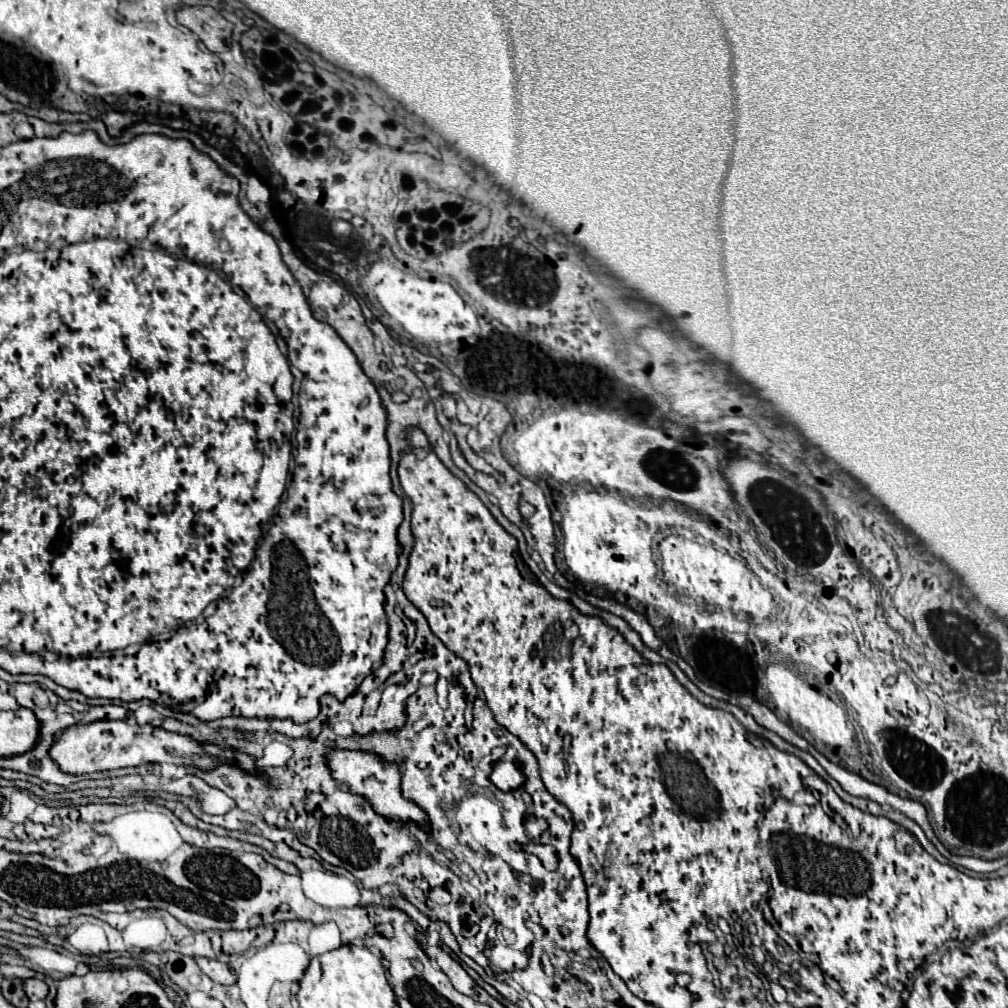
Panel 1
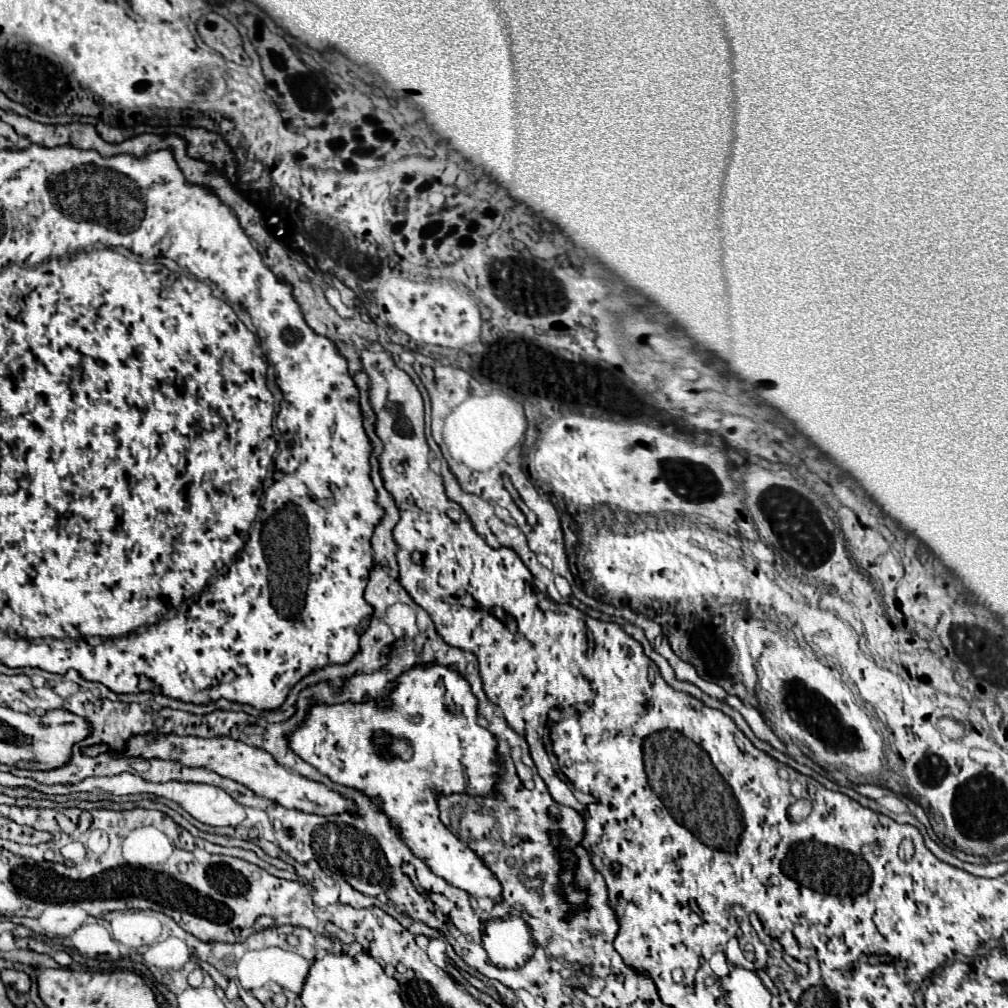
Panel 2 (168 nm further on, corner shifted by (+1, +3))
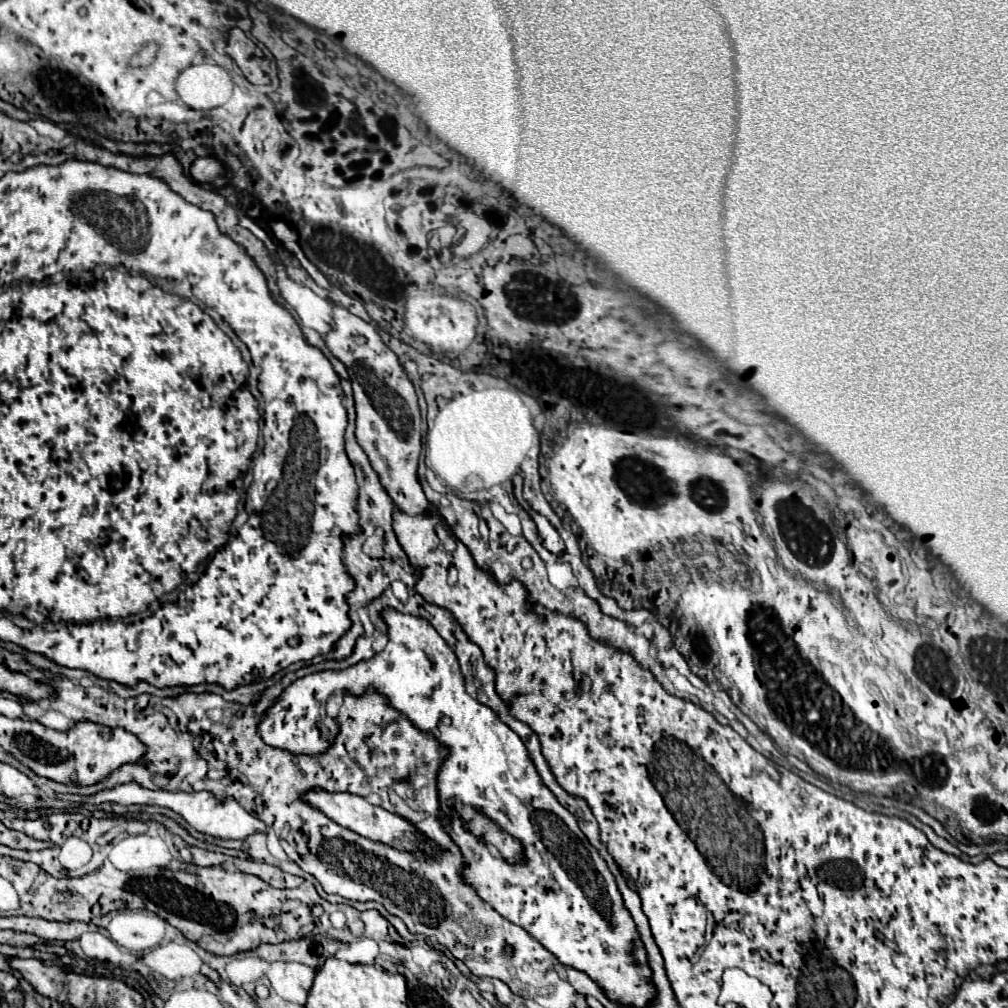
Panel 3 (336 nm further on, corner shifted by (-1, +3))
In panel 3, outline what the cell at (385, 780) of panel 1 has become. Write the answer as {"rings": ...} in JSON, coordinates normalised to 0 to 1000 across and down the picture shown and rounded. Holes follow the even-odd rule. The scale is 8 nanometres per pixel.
{"rings":[[[380,606],[380,614],[386,622],[386,638],[366,656],[358,656],[340,666],[318,666],[310,668],[283,684],[277,695],[267,703],[265,711],[257,719],[257,727],[261,735],[269,741],[283,743],[291,749],[318,749],[322,747],[336,729],[336,717],[322,707],[322,699],[332,686],[350,688],[358,691],[358,688],[366,688],[366,684],[374,684],[380,691],[384,691],[386,699],[394,703],[398,709],[406,711],[410,721],[426,727],[438,741],[443,743],[436,765],[434,765],[434,787],[436,787],[436,814],[443,826],[447,826],[449,836],[455,840],[459,850],[457,868],[463,878],[467,878],[473,888],[485,896],[493,906],[497,906],[507,916],[523,922],[537,938],[541,938],[559,957],[580,963],[588,969],[600,987],[612,995],[640,999],[644,991],[648,991],[648,977],[644,973],[646,961],[640,953],[640,941],[632,930],[630,916],[624,904],[618,900],[616,886],[610,878],[606,864],[600,854],[594,850],[590,840],[582,834],[578,824],[572,818],[572,813],[553,797],[549,787],[537,779],[537,773],[531,765],[529,755],[523,749],[523,743],[515,729],[503,721],[483,699],[475,697],[461,686],[461,672],[455,664],[455,656],[449,644],[438,634],[438,630],[430,624],[430,620],[418,612],[402,610],[396,606]],[[451,799],[467,799],[477,803],[485,813],[493,814],[497,822],[505,828],[513,830],[521,842],[521,854],[517,858],[501,856],[499,852],[489,850],[489,846],[473,834],[455,814],[451,807]]]}

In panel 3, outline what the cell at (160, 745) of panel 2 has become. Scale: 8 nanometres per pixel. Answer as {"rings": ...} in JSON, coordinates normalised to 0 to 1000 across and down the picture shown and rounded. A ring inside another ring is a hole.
{"rings":[[[307,783],[301,787],[299,791],[307,801],[311,803],[316,803],[318,807],[322,807],[326,813],[330,813],[332,816],[360,828],[360,830],[366,830],[370,834],[378,834],[382,838],[388,838],[392,842],[402,842],[402,844],[414,844],[414,842],[420,842],[424,846],[432,844],[432,836],[424,834],[406,814],[398,813],[396,809],[392,807],[386,807],[382,805],[380,801],[372,801],[372,799],[366,799],[360,791],[356,789],[350,789],[350,787],[326,787],[326,785],[320,785],[320,783]]]}

